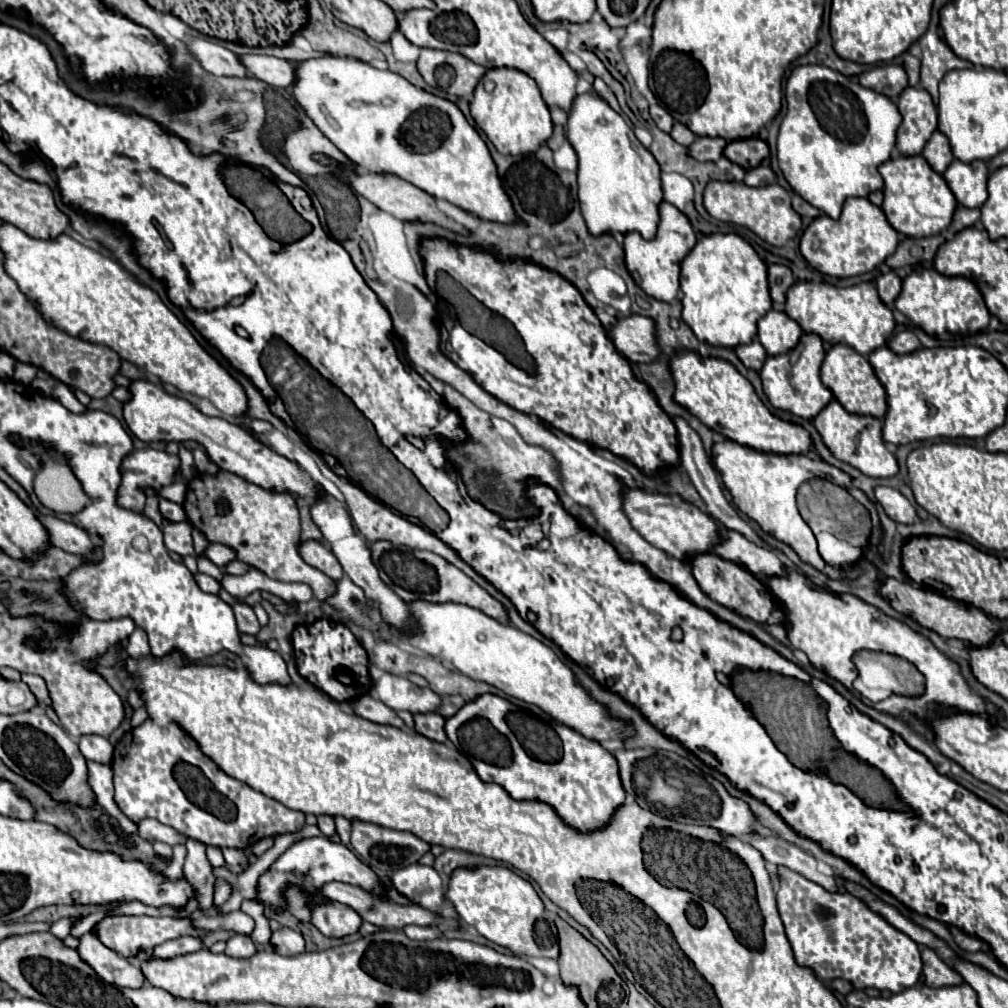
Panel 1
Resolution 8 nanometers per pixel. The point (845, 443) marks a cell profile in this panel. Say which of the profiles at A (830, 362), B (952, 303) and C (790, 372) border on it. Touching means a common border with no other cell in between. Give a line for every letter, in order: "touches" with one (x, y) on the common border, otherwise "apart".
A: touches (855, 413)
B: apart
C: touches (821, 410)

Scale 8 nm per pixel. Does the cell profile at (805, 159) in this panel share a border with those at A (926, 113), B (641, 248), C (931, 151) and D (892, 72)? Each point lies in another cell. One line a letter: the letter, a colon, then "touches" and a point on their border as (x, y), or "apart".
A: touches (899, 124)
B: apart
C: apart
D: touches (875, 91)

